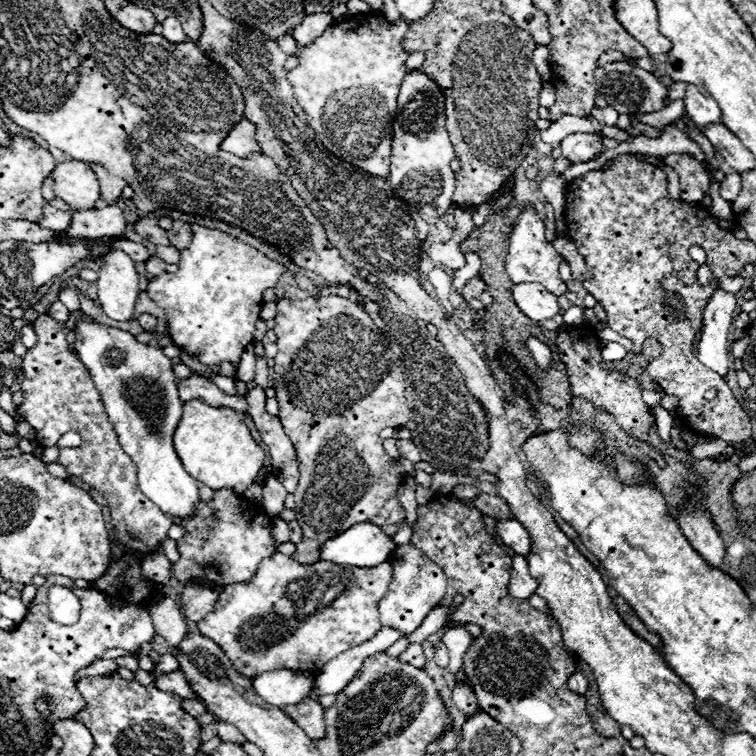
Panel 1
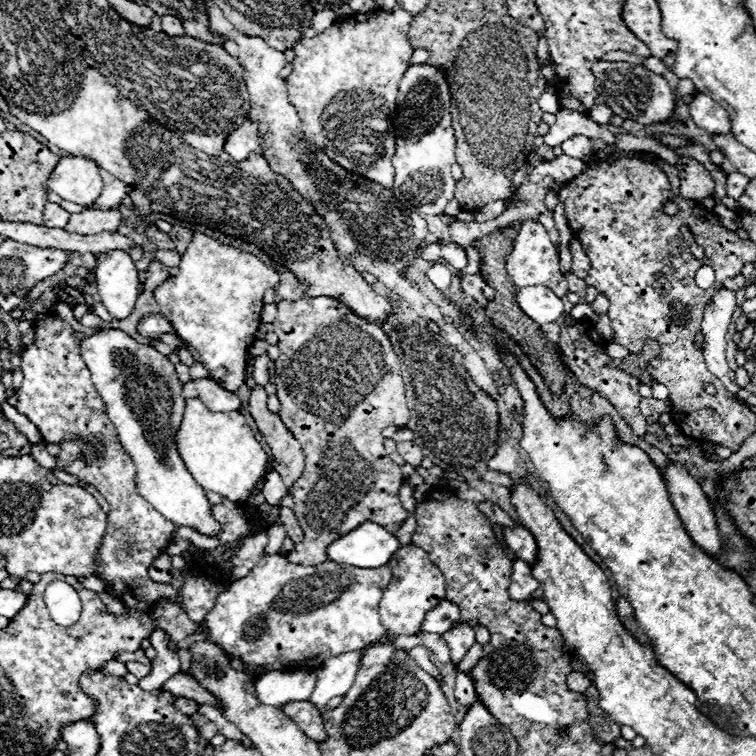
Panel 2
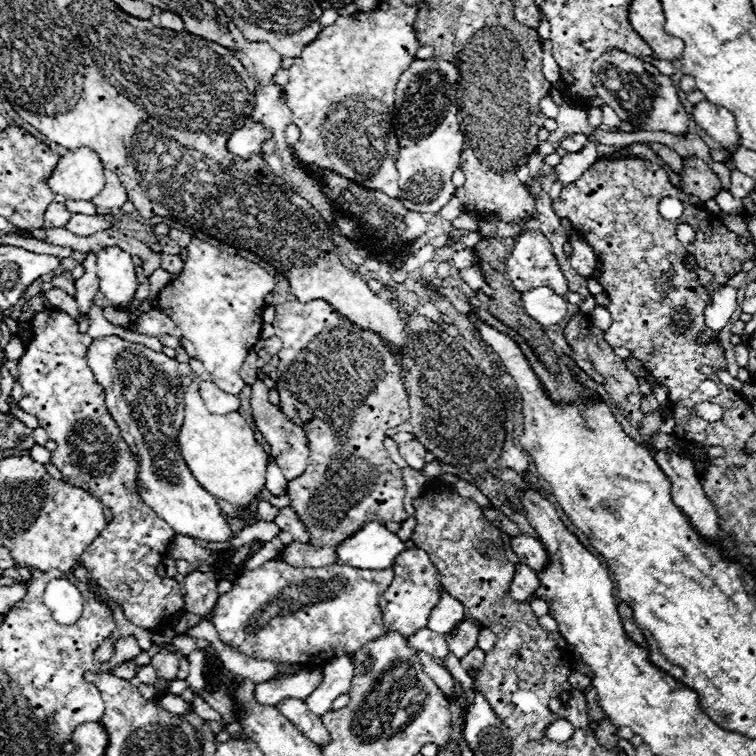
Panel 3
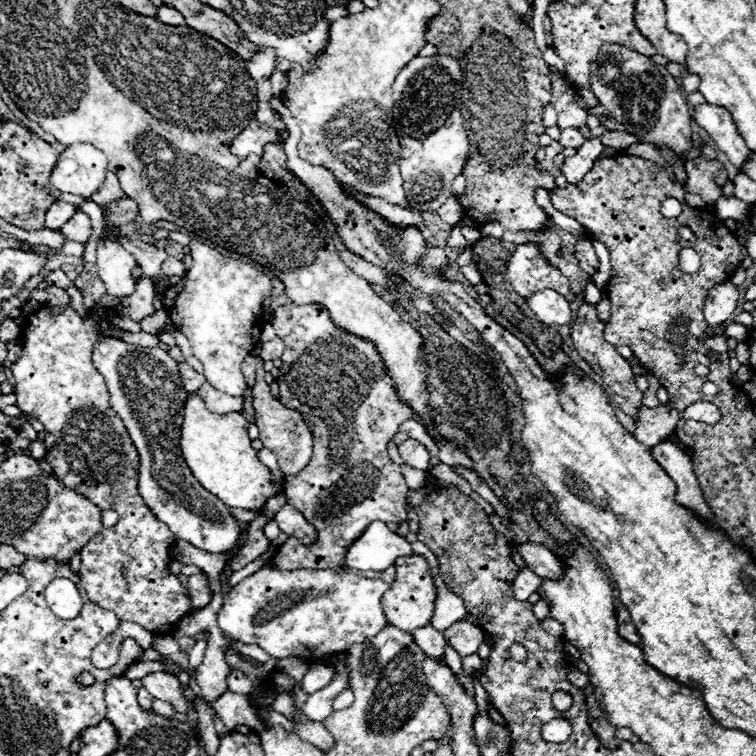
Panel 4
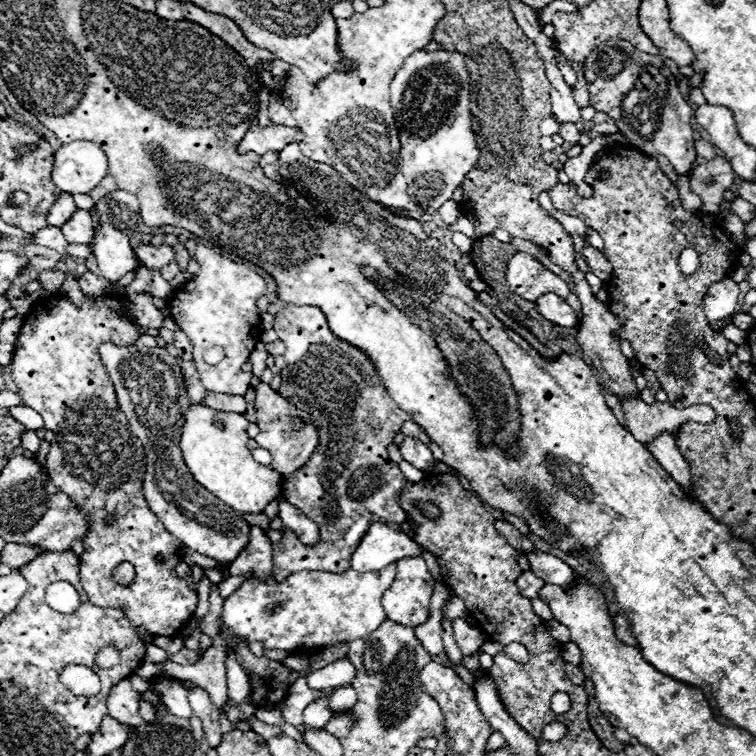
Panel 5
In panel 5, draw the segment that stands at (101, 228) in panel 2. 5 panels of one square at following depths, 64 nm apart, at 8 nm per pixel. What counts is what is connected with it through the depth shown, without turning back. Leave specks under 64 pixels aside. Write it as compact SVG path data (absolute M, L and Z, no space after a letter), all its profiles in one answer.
M76 210L76 214L60 228L68 244L90 244L92 242L92 218L86 210Z

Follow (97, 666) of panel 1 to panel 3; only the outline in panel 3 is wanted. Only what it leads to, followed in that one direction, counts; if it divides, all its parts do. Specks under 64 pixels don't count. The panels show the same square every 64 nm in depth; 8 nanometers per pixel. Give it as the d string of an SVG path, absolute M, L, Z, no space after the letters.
M124 662L124 664L116 666L116 668L112 668L112 670L110 670L110 674L114 674L114 676L120 676L120 678L126 678L126 680L130 680L132 676L136 676L136 672L134 672L134 666L136 666L136 664L132 664L132 662Z

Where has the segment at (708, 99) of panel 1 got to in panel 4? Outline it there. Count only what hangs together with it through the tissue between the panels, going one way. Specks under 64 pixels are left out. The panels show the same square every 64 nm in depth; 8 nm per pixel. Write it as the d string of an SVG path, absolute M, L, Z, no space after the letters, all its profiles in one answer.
M698 104L692 112L694 120L698 126L702 126L710 138L716 142L716 146L728 156L728 160L740 170L744 158L752 152L748 150L748 146L744 144L742 136L736 130L734 118L732 114L722 108L722 106L714 106L714 104Z

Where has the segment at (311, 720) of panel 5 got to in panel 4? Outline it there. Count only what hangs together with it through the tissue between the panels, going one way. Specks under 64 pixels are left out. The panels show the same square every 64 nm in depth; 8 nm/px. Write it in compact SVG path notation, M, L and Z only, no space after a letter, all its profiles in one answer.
M334 660L332 668L336 670L336 678L332 678L332 682L328 686L324 686L324 690L318 690L316 694L310 694L308 700L304 702L302 710L310 720L316 722L324 722L324 718L328 718L332 714L332 702L334 698L348 688L348 674L350 668L346 664L346 660Z

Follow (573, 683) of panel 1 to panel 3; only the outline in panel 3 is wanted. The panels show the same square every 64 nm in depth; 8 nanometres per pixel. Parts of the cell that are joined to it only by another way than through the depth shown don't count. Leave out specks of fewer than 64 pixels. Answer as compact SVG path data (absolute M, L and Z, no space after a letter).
M570 672L570 676L568 676L568 684L574 688L574 690L586 690L588 686L590 686L590 678L588 676L584 676L582 672Z

